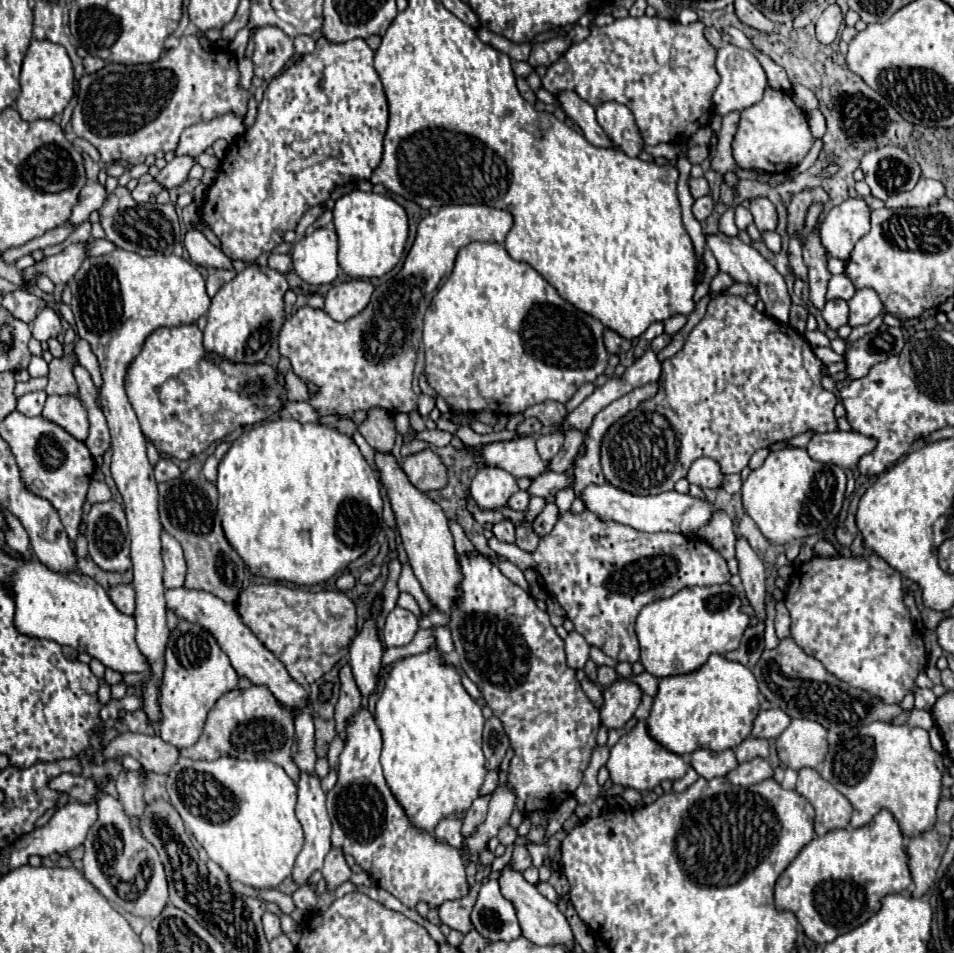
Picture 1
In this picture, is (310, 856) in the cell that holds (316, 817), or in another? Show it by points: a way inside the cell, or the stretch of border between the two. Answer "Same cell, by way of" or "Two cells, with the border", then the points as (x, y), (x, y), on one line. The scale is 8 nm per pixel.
Same cell, by way of (311, 836)

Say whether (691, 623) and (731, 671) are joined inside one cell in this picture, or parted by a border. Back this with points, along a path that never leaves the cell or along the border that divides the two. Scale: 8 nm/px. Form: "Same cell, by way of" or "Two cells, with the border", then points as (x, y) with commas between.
Two cells, with the border (660, 679), (666, 678), (666, 676), (694, 672), (702, 664), (705, 664), (712, 654), (720, 653), (725, 655)

